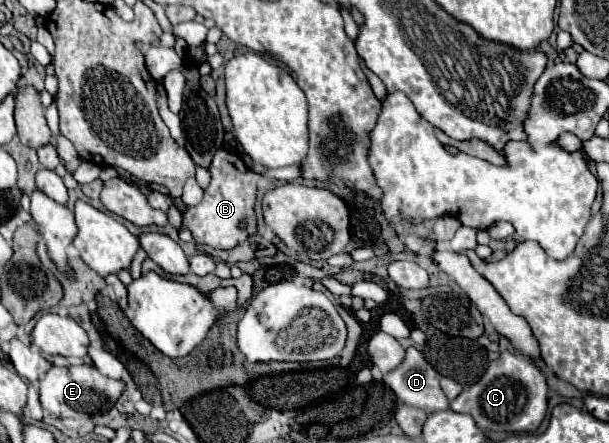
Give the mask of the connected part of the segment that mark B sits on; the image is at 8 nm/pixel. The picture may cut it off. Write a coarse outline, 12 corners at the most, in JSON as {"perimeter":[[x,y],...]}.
{"perimeter":[[221,147],[183,225],[231,249],[257,233],[261,175]]}

